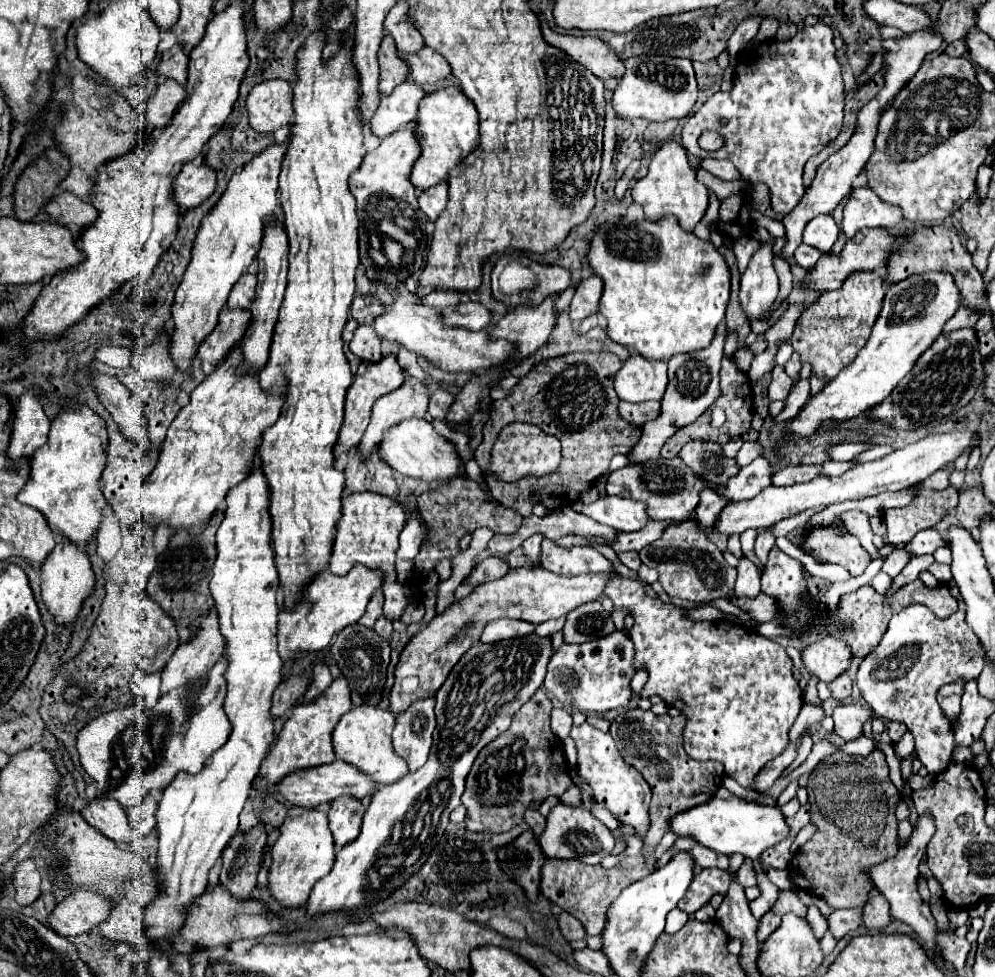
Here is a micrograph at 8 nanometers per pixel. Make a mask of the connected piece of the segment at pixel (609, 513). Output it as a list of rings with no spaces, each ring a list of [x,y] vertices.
[[[601,496],[591,504],[575,502],[573,510],[593,518],[599,524],[611,526],[617,532],[637,532],[647,524],[647,512],[643,502],[635,502],[629,498]]]

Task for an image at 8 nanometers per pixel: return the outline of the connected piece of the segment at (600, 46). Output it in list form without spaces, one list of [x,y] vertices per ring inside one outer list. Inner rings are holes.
[[[537,12],[543,24],[543,36],[545,40],[555,46],[561,48],[563,52],[571,54],[571,58],[579,64],[583,64],[587,70],[591,70],[597,78],[601,80],[609,80],[615,78],[619,80],[625,74],[625,66],[623,60],[599,38],[595,36],[563,36],[563,34],[555,34],[547,22],[543,20],[543,14]]]

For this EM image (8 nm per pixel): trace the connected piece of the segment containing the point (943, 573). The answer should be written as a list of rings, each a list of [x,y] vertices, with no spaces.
[[[933,562],[933,564],[929,566],[929,572],[931,572],[941,584],[945,584],[945,582],[951,578],[951,570],[949,570],[947,564],[937,564],[937,562]]]

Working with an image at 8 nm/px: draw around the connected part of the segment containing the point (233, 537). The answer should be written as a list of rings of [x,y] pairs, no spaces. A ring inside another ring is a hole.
[[[255,468],[243,482],[233,486],[225,498],[227,510],[225,520],[221,522],[217,530],[217,562],[213,568],[211,578],[211,594],[215,598],[215,606],[219,612],[219,626],[221,634],[227,640],[225,656],[229,658],[229,668],[225,672],[227,678],[227,698],[225,698],[225,712],[231,720],[231,736],[229,740],[205,762],[203,770],[199,774],[187,774],[181,772],[165,790],[163,798],[157,808],[157,832],[159,832],[159,860],[157,870],[161,874],[161,888],[163,896],[161,900],[155,900],[149,904],[145,912],[145,926],[147,936],[155,940],[161,946],[169,944],[169,938],[175,936],[183,924],[185,924],[185,910],[191,904],[193,896],[199,896],[209,886],[209,870],[221,856],[227,842],[235,836],[239,826],[239,814],[249,798],[251,782],[259,774],[259,766],[265,760],[267,752],[271,750],[275,742],[275,728],[273,718],[269,714],[271,708],[271,696],[275,688],[283,682],[283,662],[277,652],[277,616],[279,616],[279,604],[277,604],[277,588],[279,588],[279,576],[273,562],[273,550],[271,550],[271,516],[269,516],[269,486],[267,478],[261,472],[261,468]]]

